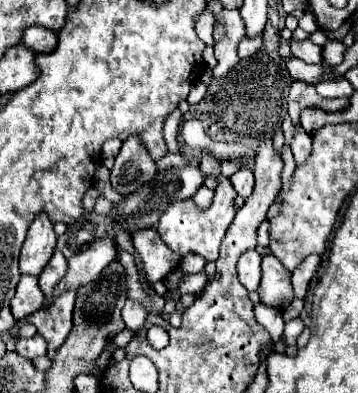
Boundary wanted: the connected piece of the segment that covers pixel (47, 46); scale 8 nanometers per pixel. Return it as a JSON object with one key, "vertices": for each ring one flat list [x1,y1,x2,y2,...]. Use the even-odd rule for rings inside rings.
{"vertices":[[30,26,30,28,26,28,26,32,22,36,22,44,28,46,30,50,34,50,36,54,52,52,58,44,58,36,54,30,48,30,42,26]]}

